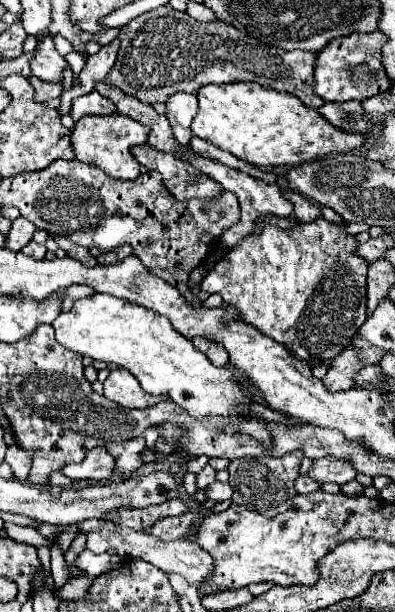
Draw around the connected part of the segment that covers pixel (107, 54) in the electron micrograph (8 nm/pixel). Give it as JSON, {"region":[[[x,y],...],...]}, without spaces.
{"region":[[[116,38],[114,42],[106,44],[100,48],[98,54],[94,56],[88,56],[82,72],[80,72],[80,82],[82,86],[76,86],[68,92],[64,92],[60,98],[62,98],[62,106],[60,106],[60,114],[68,114],[70,112],[70,106],[72,106],[72,98],[80,96],[80,94],[88,94],[94,90],[94,84],[98,80],[104,80],[104,76],[112,70],[112,64],[116,62],[116,54],[118,54],[118,48],[120,48],[120,40]]]}

